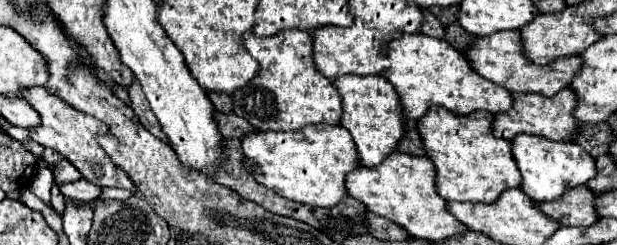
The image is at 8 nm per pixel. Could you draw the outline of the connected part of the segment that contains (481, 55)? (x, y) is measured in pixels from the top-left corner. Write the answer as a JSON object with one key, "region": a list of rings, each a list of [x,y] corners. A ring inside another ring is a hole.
{"region":[[[508,30],[508,32],[498,32],[486,38],[478,38],[474,46],[468,48],[466,58],[470,64],[474,64],[474,70],[482,74],[484,78],[492,80],[494,84],[510,90],[510,92],[536,92],[542,96],[554,96],[560,90],[568,88],[574,74],[582,70],[582,58],[560,58],[558,60],[558,74],[550,66],[540,66],[530,62],[530,58],[524,52],[524,42],[520,36],[520,30]]]}

